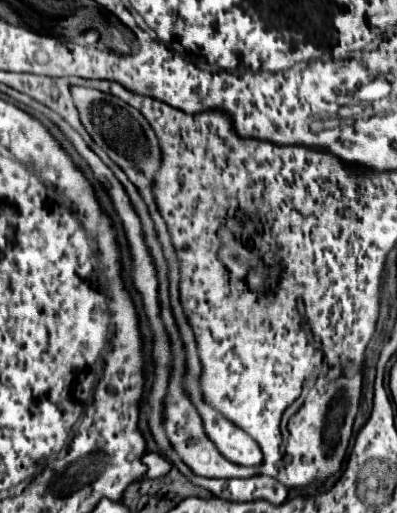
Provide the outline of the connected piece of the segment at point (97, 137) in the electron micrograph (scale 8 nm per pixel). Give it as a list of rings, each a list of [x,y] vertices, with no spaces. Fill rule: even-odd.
[[[70,86],[70,94],[74,100],[74,106],[78,108],[78,114],[84,124],[84,128],[92,134],[92,140],[124,170],[128,180],[138,188],[140,194],[152,194],[152,178],[154,170],[160,166],[160,150],[158,140],[138,110],[122,102],[120,98],[114,98],[112,94],[86,88],[86,86]]]

